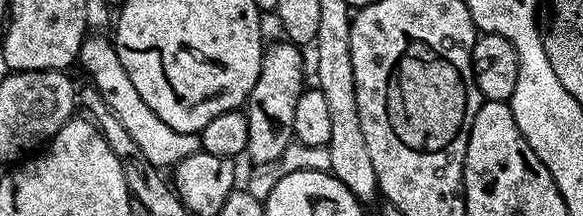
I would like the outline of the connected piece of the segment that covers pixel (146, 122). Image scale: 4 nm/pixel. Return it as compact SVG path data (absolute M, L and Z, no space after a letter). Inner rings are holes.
M92 33L85 38L80 47L79 66L84 66L85 73L92 78L89 79L91 86L100 92L100 96L104 98L114 117L122 121L126 133L134 137L138 149L142 149L142 154L149 159L150 165L161 169L175 168L177 163L201 150L199 134L170 129L170 125L166 125L166 121L162 121L162 117L158 117L158 113L154 113L154 109L150 109L150 105L142 101L138 89L134 89L134 81L130 81L130 73L122 69L122 61L116 52L115 42L109 36L107 39L106 36L107 34L104 33Z

